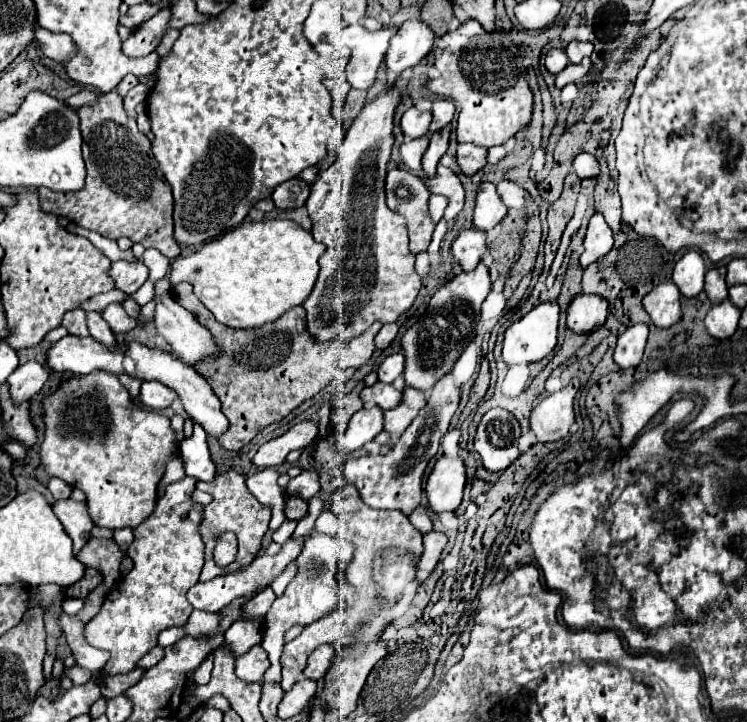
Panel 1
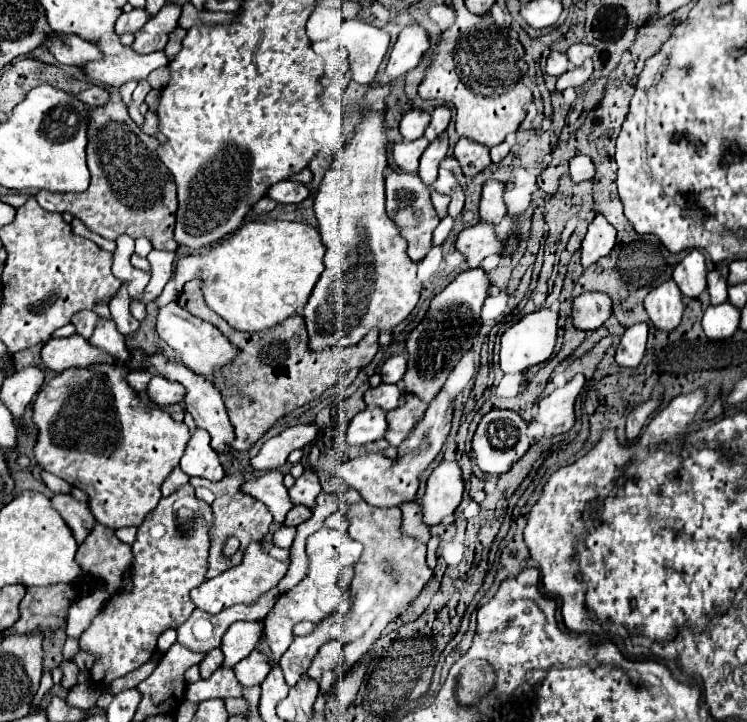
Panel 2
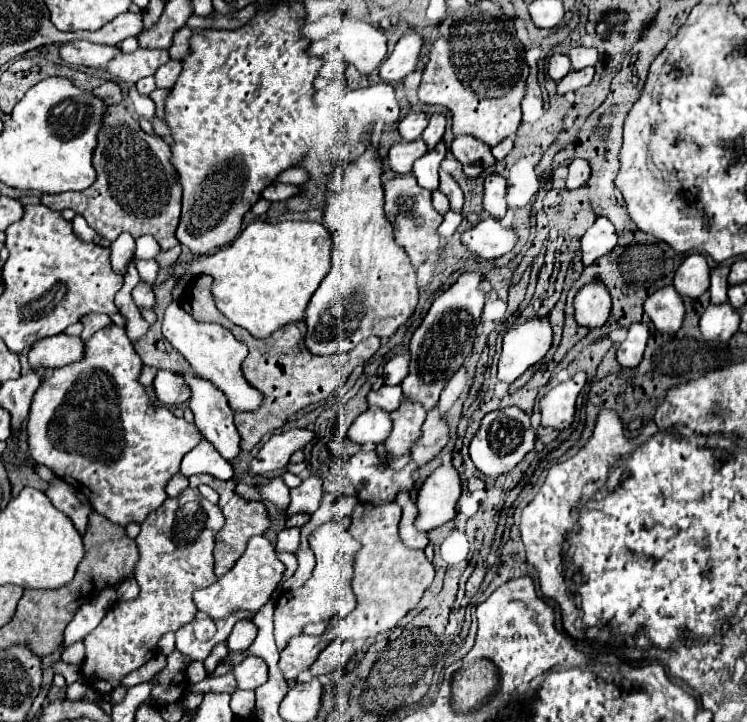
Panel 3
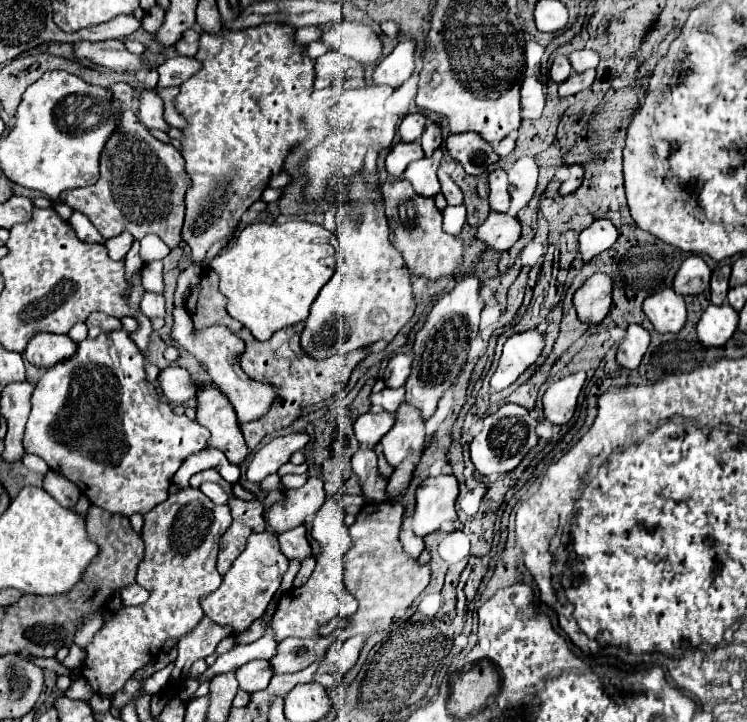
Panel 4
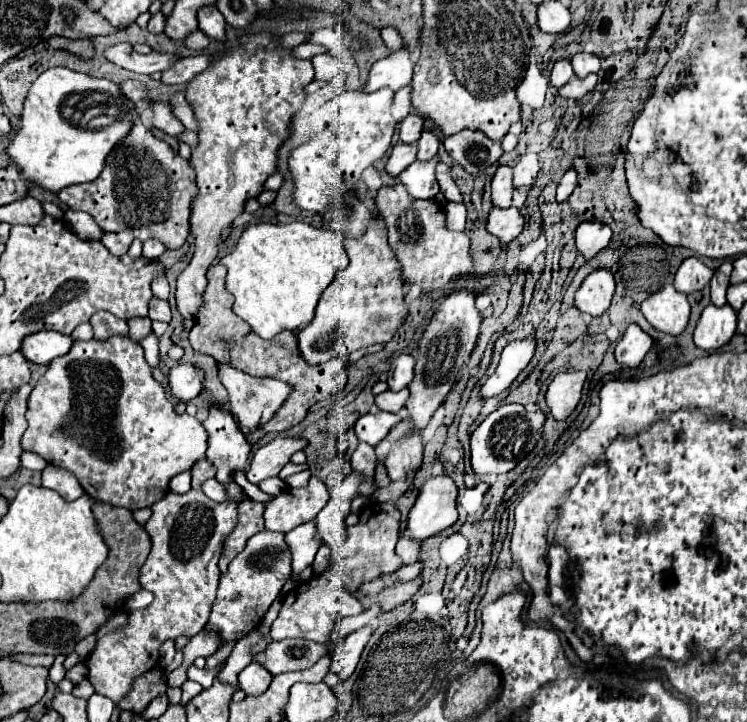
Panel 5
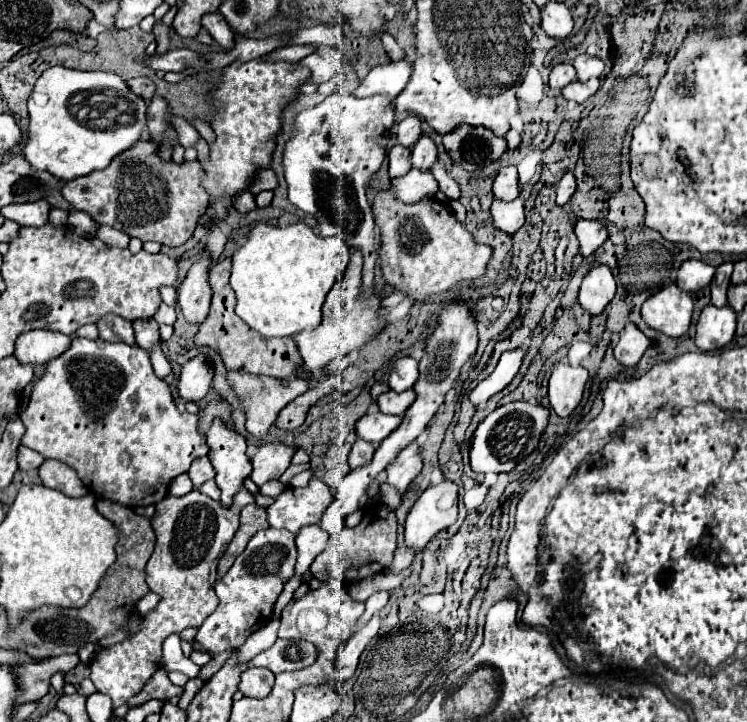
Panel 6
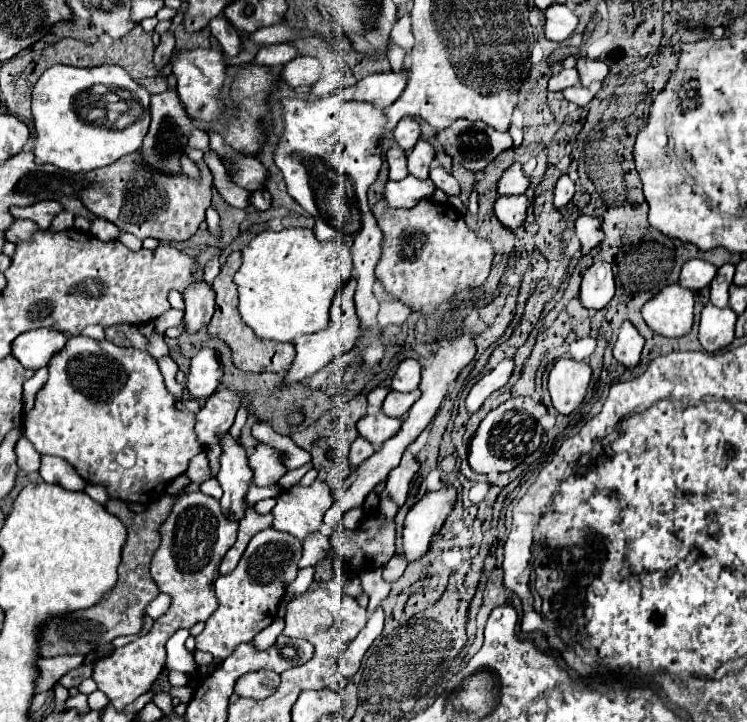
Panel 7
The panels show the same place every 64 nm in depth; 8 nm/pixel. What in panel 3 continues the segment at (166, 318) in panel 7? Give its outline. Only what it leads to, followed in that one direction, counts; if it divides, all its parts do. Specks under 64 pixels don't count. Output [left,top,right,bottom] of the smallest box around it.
[132,282,156,310]

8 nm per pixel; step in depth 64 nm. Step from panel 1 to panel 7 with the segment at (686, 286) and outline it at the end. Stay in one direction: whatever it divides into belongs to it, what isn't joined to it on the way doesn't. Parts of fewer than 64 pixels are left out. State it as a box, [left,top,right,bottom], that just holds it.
[678,260,718,290]

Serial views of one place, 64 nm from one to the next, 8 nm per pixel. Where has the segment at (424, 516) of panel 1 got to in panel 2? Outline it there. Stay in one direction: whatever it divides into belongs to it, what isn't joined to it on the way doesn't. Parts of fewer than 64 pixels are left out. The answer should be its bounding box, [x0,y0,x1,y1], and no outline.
[400,502,430,544]

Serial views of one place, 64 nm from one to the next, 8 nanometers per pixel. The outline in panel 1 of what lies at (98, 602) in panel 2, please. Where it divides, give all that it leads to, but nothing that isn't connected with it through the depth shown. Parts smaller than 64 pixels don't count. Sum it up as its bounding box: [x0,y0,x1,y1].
[62,598,84,616]

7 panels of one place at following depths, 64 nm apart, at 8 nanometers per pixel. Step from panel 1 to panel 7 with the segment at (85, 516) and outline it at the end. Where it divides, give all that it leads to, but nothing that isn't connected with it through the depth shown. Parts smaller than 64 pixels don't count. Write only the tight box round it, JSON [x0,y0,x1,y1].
[40,456,84,490]

